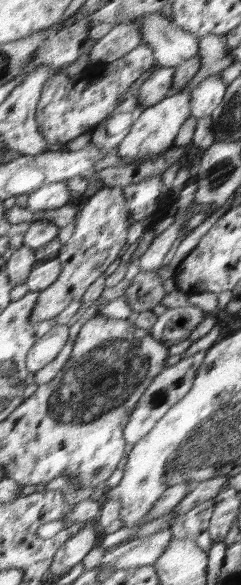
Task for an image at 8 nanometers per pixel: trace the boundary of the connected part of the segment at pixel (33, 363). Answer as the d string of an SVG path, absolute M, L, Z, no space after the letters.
M70 325L56 327L31 352L28 368L34 373L53 363L70 341Z

